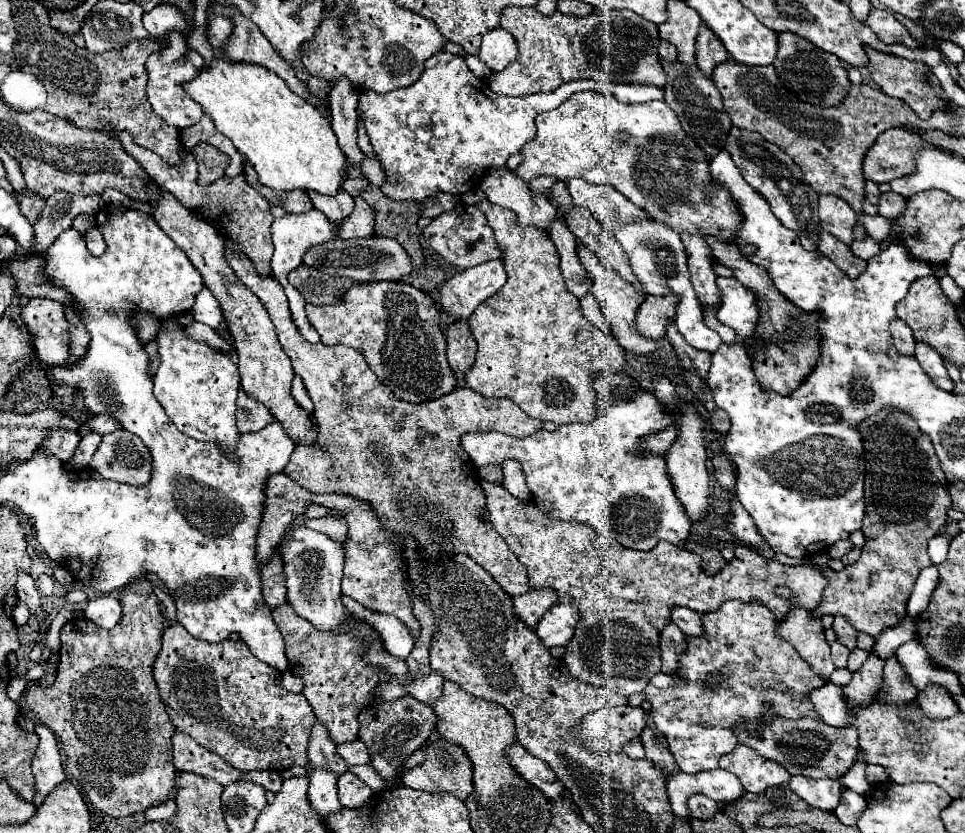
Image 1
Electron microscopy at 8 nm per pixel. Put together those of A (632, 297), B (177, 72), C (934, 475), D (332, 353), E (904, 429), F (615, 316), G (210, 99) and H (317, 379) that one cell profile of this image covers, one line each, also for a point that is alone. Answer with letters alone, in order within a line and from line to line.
A F
B
C E
D H
G

